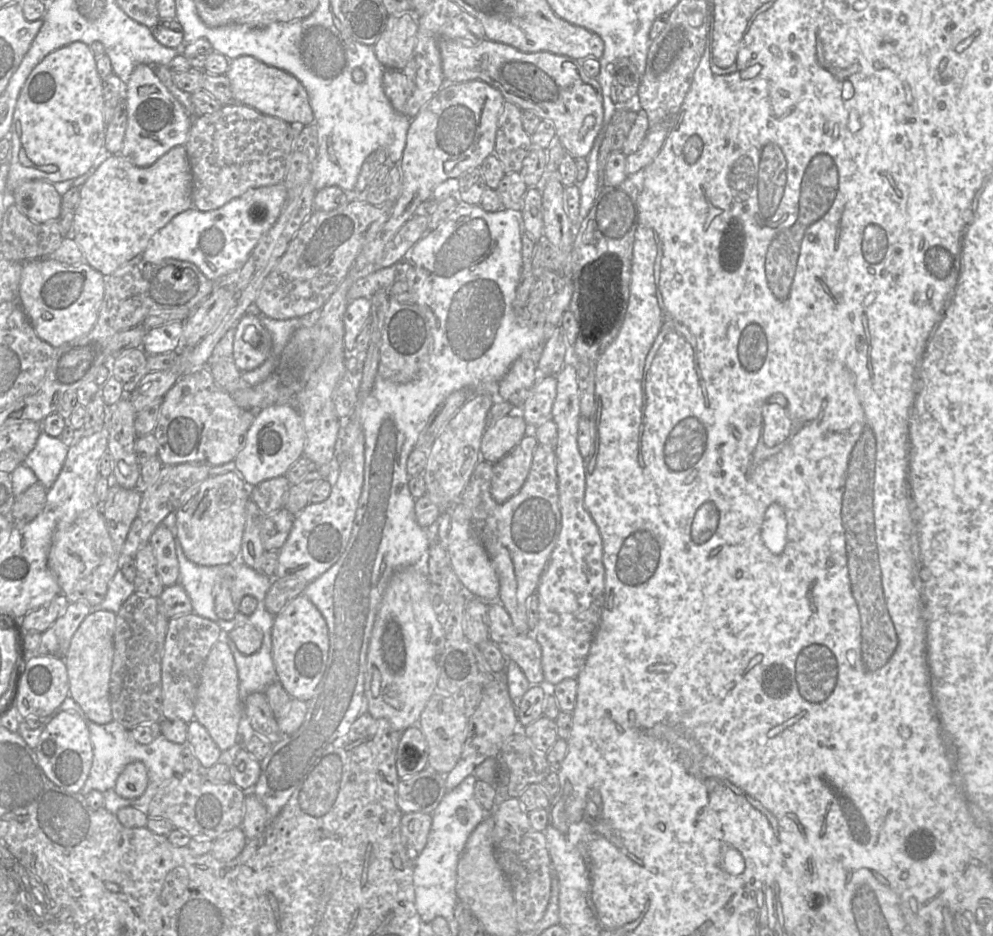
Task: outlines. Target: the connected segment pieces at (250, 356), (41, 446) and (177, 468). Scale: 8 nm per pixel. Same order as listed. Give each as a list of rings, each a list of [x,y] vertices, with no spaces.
[[[247,312],[235,327],[233,361],[241,371],[250,371],[269,357],[272,339],[256,314]]]
[[[42,430],[35,447],[22,464],[29,467],[48,490],[64,465],[68,448],[69,446],[66,446],[59,437],[52,437]]]
[[[181,463],[176,465],[163,465],[157,480],[151,486],[142,486],[141,503],[134,519],[126,541],[124,543],[121,557],[135,557],[137,551],[150,543],[150,537],[156,528],[162,524],[165,517],[174,509],[178,508],[178,503],[183,494],[194,484],[209,477],[211,467],[204,463]]]

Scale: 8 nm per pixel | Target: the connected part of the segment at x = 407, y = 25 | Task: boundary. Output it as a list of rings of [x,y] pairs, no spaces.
[[[412,13],[390,15],[385,30],[373,46],[375,55],[388,70],[402,71],[417,42],[418,23]]]

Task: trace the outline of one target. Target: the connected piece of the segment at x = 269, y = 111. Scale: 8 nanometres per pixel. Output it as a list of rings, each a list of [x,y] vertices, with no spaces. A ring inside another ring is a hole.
[[[240,56],[230,61],[225,75],[230,80],[236,104],[250,106],[262,114],[279,118],[293,127],[314,124],[314,114],[307,91],[302,83],[288,72],[269,66],[253,56]]]

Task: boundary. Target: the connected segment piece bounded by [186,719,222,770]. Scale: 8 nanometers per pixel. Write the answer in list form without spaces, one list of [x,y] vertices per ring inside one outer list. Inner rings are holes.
[[[195,719],[187,727],[187,742],[203,770],[218,763],[221,750],[213,741],[207,730]]]

